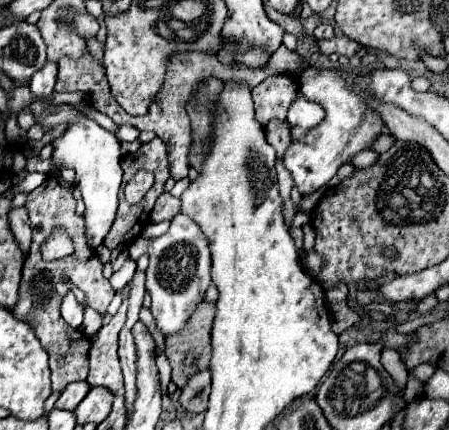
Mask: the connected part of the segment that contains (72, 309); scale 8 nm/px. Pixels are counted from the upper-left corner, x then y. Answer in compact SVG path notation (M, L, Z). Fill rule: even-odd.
M71 291L63 298L60 311L63 319L69 326L79 329L84 318L84 308Z

